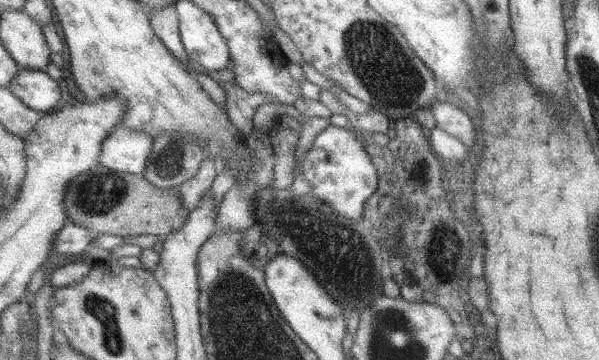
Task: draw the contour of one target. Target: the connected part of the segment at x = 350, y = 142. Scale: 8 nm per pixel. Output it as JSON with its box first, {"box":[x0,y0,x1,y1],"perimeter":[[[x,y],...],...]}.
{"box":[301,126,380,221],"perimeter":[[[327,126],[317,134],[312,148],[303,154],[301,170],[315,199],[321,199],[345,219],[361,221],[367,201],[379,191],[380,177],[376,163],[355,135],[352,128]]]}

